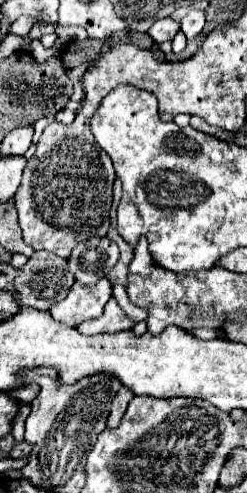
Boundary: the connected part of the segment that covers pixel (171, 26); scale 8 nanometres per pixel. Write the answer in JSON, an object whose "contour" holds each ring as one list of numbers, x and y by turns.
{"contour":[[163,17,149,29,149,35,153,37,155,43,163,43,163,41,171,41,177,35,177,31,179,31,179,23,173,21,171,17]]}

